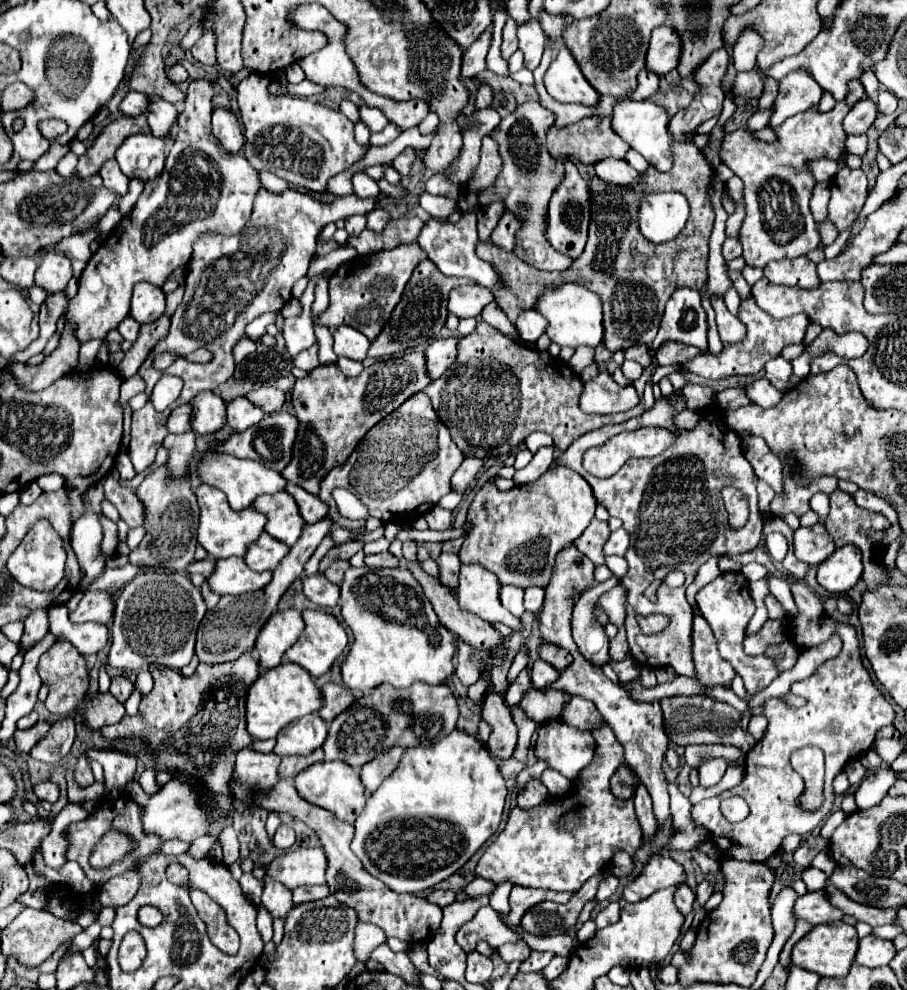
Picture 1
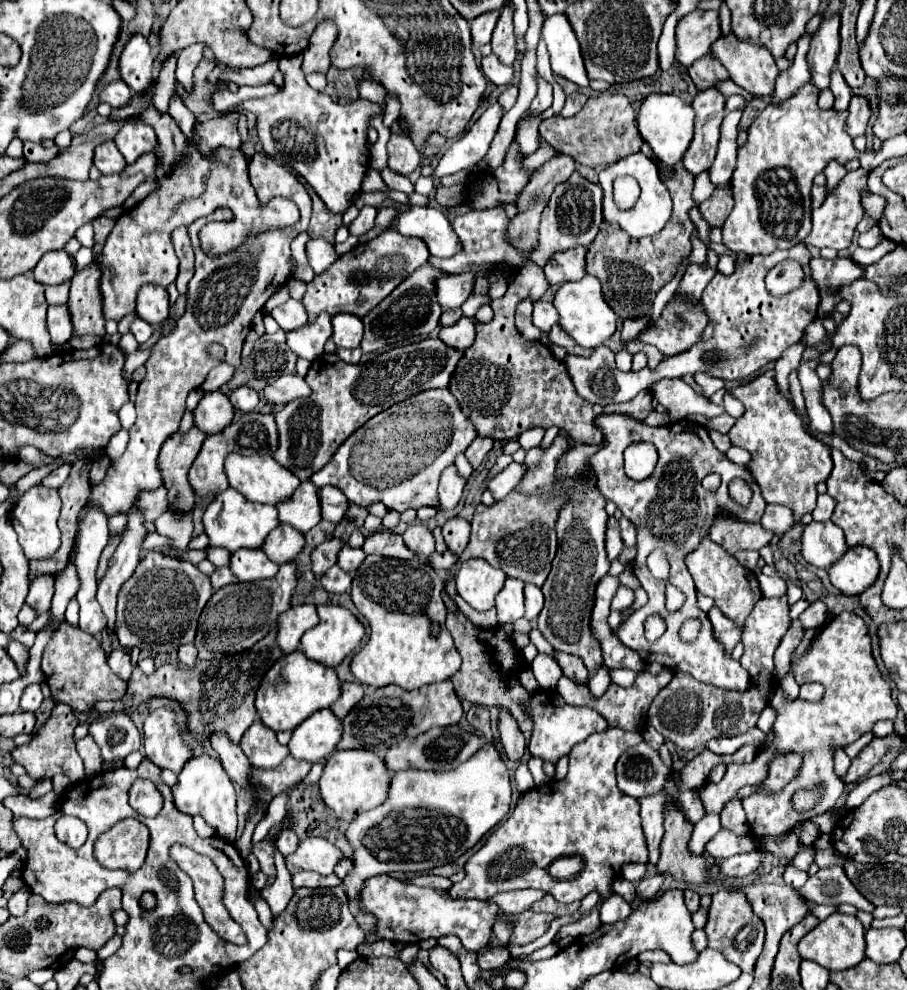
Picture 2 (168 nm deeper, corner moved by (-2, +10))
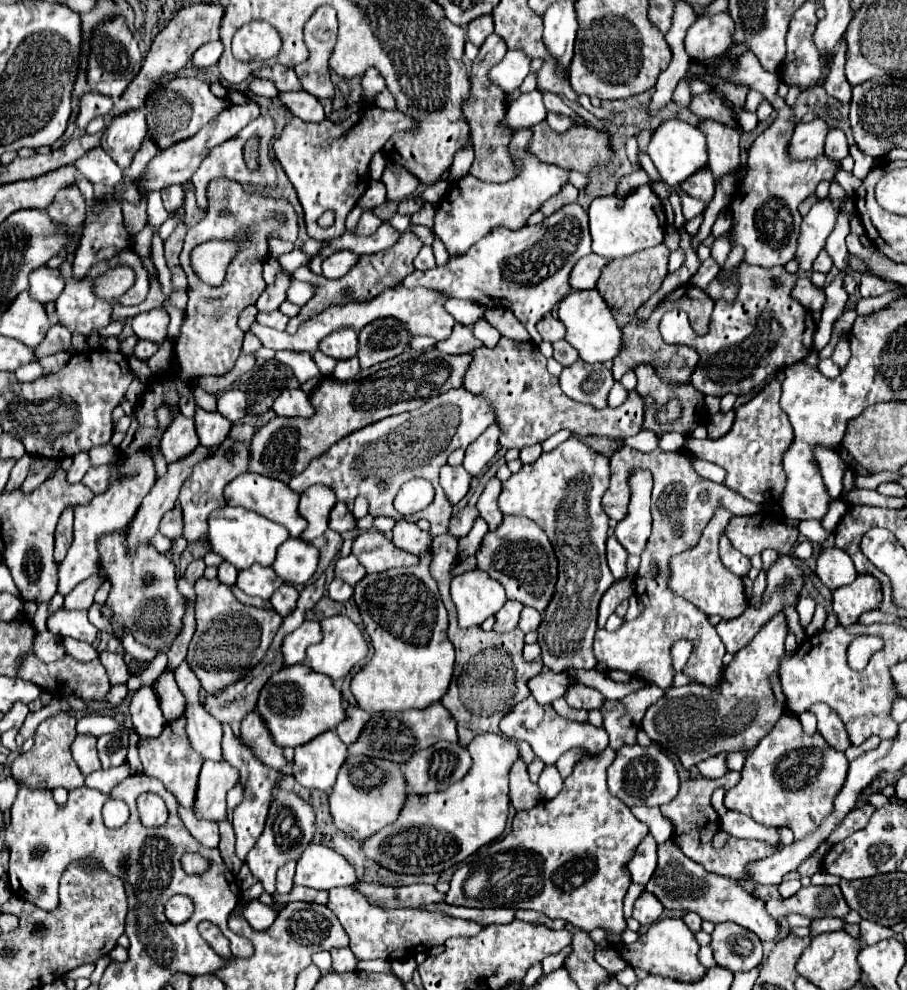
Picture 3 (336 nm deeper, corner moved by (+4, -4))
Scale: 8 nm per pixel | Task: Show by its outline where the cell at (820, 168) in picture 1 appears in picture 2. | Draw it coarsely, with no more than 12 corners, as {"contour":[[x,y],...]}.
{"contour":[[840,163],[824,169],[826,191],[834,191],[844,179],[846,169]]}

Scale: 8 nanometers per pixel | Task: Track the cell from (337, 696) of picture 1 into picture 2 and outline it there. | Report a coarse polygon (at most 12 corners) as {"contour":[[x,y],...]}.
{"contour":[[342,683],[332,713],[344,719],[362,697],[360,683]]}

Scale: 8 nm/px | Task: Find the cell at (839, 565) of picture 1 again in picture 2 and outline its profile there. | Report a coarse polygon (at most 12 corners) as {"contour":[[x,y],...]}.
{"contour":[[848,549],[828,571],[832,585],[858,597],[880,573],[872,549]]}

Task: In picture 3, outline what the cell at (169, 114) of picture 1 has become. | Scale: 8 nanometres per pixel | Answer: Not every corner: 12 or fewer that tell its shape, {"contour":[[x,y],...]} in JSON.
{"contour":[[124,19],[92,37],[88,85],[116,99],[142,67]]}

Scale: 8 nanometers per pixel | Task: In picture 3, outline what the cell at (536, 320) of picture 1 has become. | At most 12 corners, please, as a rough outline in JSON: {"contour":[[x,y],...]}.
{"contour":[[546,315],[538,323],[538,333],[544,341],[564,339],[562,321]]}

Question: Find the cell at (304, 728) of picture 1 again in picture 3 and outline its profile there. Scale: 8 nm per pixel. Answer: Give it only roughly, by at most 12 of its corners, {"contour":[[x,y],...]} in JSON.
{"contour":[[326,731],[296,747],[292,775],[330,791],[346,745]]}

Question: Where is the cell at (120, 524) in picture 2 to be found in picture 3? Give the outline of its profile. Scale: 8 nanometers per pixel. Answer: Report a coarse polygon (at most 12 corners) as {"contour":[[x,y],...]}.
{"contour":[[102,569],[78,583],[66,597],[66,609],[88,609],[106,581]]}

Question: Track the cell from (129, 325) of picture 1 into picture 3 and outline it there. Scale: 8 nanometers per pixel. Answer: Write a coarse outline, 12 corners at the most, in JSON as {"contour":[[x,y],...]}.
{"contour":[[138,341],[134,357],[148,361],[156,351],[158,343]]}

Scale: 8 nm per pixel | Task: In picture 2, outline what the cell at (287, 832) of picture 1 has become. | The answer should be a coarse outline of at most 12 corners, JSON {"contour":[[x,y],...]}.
{"contour":[[292,829],[278,837],[276,847],[282,857],[292,855],[298,837]]}

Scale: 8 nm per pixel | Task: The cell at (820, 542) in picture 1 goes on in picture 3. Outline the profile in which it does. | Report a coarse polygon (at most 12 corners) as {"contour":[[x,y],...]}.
{"contour":[[838,547],[818,553],[814,573],[828,589],[848,585],[858,575]]}

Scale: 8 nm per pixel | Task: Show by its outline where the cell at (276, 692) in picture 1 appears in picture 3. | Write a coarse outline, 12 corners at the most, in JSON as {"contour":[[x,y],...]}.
{"contour":[[306,663],[276,671],[256,711],[278,747],[344,719],[340,691]]}

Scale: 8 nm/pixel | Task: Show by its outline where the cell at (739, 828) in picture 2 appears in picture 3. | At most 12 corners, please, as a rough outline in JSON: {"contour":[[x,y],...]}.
{"contour":[[782,715],[724,805],[802,839],[832,815],[846,755]]}

